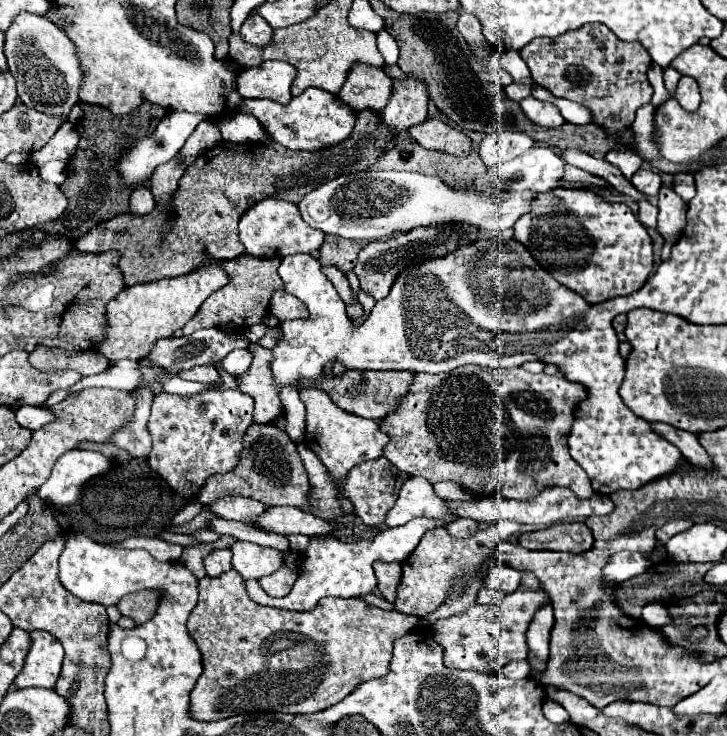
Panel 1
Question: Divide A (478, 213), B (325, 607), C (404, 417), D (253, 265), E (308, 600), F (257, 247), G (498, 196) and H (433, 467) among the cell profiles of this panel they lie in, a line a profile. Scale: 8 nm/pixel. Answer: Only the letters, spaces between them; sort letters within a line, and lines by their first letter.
A G
B
C H
D
E
F

